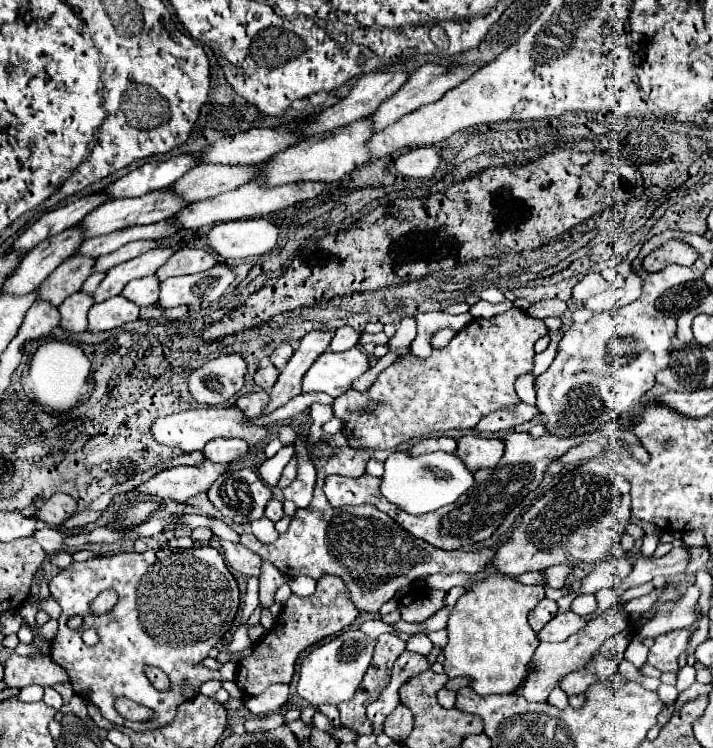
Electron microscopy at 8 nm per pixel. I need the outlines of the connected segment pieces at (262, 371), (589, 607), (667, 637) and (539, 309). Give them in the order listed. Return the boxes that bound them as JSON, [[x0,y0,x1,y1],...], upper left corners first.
[[253,364,279,392],[571,594,597,616],[649,626,695,672],[527,300,567,320]]

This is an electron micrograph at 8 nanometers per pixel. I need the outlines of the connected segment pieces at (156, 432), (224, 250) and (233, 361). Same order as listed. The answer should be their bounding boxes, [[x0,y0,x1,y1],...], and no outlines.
[[151,406,273,452],[207,218,279,260],[189,354,247,406]]

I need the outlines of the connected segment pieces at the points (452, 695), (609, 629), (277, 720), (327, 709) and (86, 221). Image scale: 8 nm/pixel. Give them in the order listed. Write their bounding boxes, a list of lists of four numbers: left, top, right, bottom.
[[437,688,456,709],[523,606,627,702],[245,712,283,730],[319,704,341,730],[77,190,185,240]]

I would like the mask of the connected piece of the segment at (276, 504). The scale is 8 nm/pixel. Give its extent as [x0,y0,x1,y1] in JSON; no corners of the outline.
[265,498,283,522]

